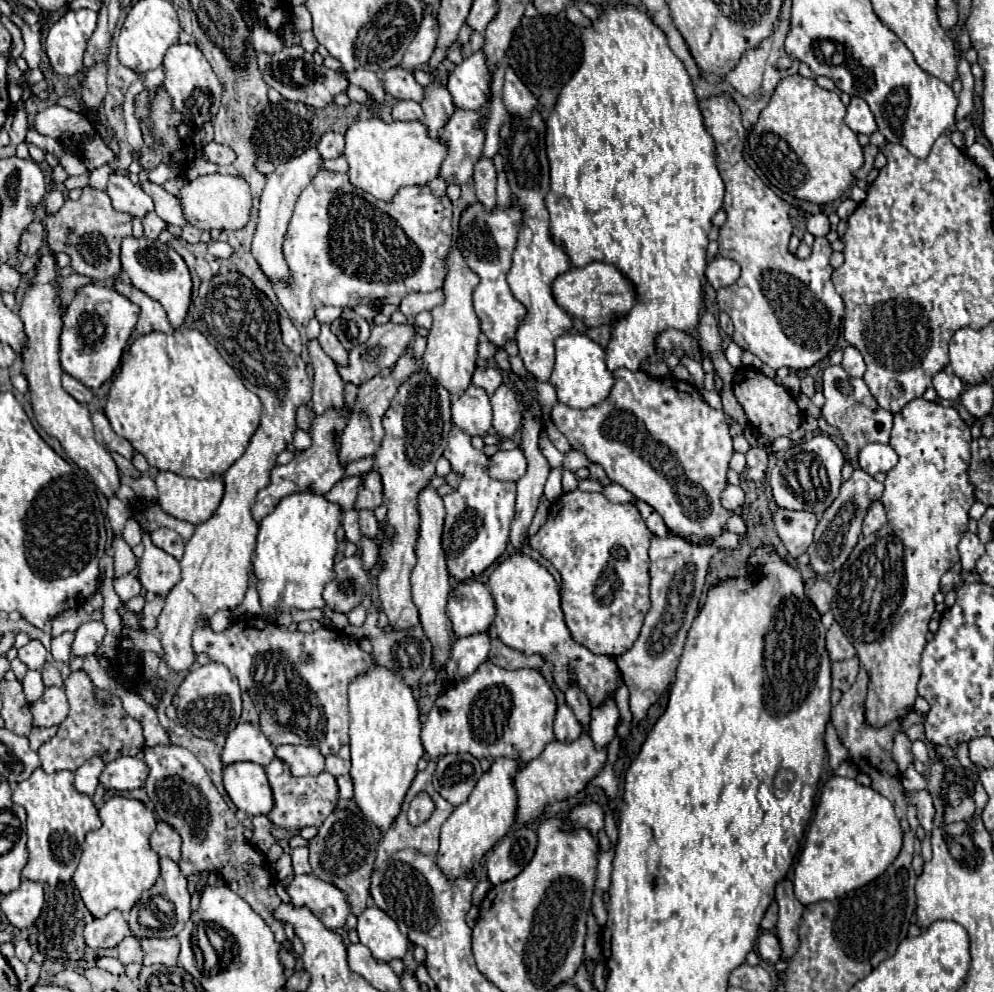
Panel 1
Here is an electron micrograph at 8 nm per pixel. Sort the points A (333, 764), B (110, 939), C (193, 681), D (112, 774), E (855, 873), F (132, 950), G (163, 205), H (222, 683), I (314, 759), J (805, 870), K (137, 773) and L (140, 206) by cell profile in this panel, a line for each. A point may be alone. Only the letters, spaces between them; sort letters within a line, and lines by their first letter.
A
B
C H
D K
E J
F
G
I
L

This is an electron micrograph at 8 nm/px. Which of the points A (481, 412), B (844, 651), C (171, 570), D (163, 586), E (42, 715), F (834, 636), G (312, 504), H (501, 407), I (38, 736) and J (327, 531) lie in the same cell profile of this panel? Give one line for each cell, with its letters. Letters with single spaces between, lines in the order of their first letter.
A
B F
C D
E
G J
H
I

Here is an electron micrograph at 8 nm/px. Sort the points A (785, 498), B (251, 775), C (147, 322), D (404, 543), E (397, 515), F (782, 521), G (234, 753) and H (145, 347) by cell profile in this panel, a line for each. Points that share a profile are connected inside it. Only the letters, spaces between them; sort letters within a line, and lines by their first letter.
A
B
C
D E
F
G
H

